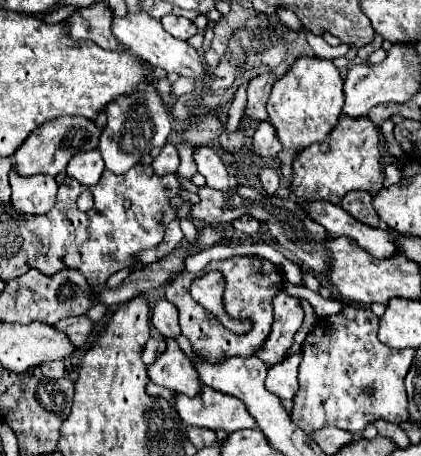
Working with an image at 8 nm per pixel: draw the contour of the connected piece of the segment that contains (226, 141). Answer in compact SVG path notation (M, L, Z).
M235 131L233 135L227 135L227 133L221 133L221 135L219 135L219 145L221 145L225 151L229 151L229 153L239 151L243 143L245 143L245 133L243 133L243 131Z

